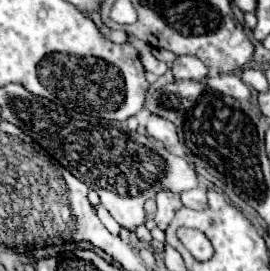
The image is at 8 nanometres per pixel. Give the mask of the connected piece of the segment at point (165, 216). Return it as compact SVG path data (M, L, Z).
M168 190L160 192L160 194L156 196L156 202L158 202L158 212L156 212L156 216L154 216L154 222L156 222L156 226L164 232L164 230L170 226L170 222L172 222L172 218L174 218L176 210L180 210L182 202L180 202L180 196L178 196L178 194L168 192Z

